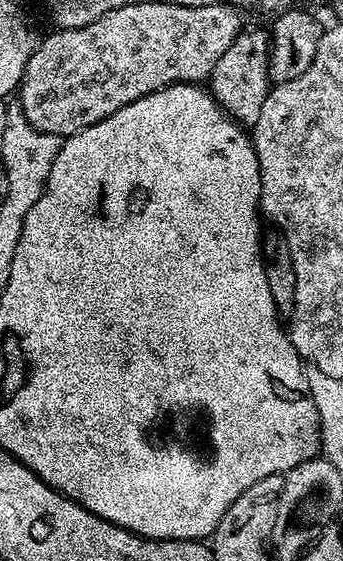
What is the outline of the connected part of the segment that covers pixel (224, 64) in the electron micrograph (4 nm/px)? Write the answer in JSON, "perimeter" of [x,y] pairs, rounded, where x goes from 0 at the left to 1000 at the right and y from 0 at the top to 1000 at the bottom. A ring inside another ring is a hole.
{"perimeter":[[[726,48],[682,68],[682,75],[636,103],[615,135],[601,150],[618,173],[641,184],[644,196],[685,214],[703,228],[732,232],[764,203],[764,182],[776,182],[787,162],[781,141],[781,89],[787,64],[778,55],[758,50]],[[726,55],[726,57],[723,57]]]}

